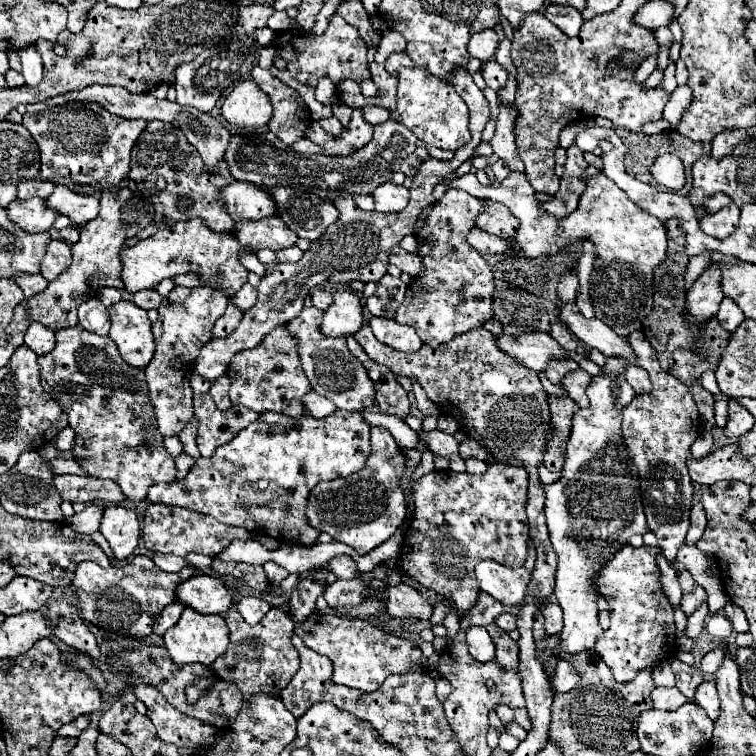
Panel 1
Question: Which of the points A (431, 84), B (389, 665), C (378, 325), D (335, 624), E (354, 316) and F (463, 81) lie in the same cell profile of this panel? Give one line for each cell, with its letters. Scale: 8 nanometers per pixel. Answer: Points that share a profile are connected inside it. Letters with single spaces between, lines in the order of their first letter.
A
B D
C
E
F

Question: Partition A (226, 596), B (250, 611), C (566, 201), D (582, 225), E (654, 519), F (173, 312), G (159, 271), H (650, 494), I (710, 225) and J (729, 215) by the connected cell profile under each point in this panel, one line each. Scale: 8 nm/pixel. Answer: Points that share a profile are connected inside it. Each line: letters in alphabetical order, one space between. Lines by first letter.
A
B
C
D
E H
F
G
I J

